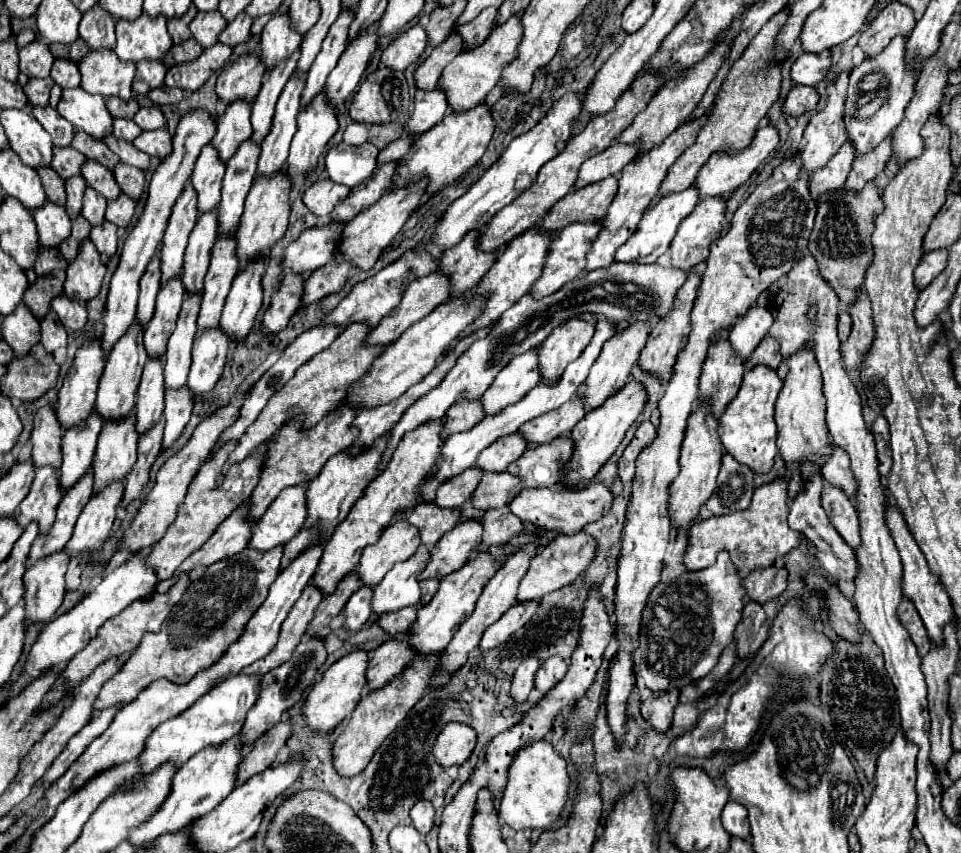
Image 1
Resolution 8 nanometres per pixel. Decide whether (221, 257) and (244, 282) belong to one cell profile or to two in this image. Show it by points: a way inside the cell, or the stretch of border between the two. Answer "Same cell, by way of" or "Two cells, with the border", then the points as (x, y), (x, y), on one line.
Two cells, with the border (219, 325), (220, 318), (224, 309), (224, 304), (226, 303), (228, 294), (231, 290), (232, 282), (234, 281), (236, 274), (241, 270), (241, 268)

